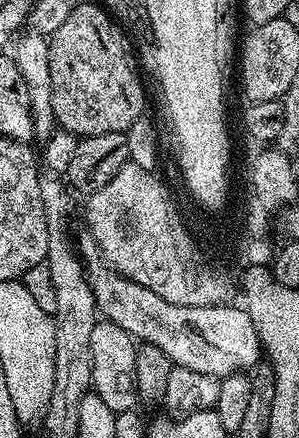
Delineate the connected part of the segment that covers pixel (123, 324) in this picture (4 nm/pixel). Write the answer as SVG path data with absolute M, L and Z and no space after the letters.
M83 236L83 239L77 242L77 250L85 263L87 283L93 290L96 311L106 321L117 324L117 328L125 328L125 332L129 332L131 337L140 343L163 349L165 356L174 365L186 370L194 369L202 374L226 376L250 371L260 361L259 337L245 309L238 308L233 311L231 323L220 324L220 346L216 348L215 354L207 358L206 344L199 342L195 335L196 307L169 304L169 300L161 300L157 292L149 292L149 288L141 288L141 284L121 276L100 258L97 244L89 236Z

